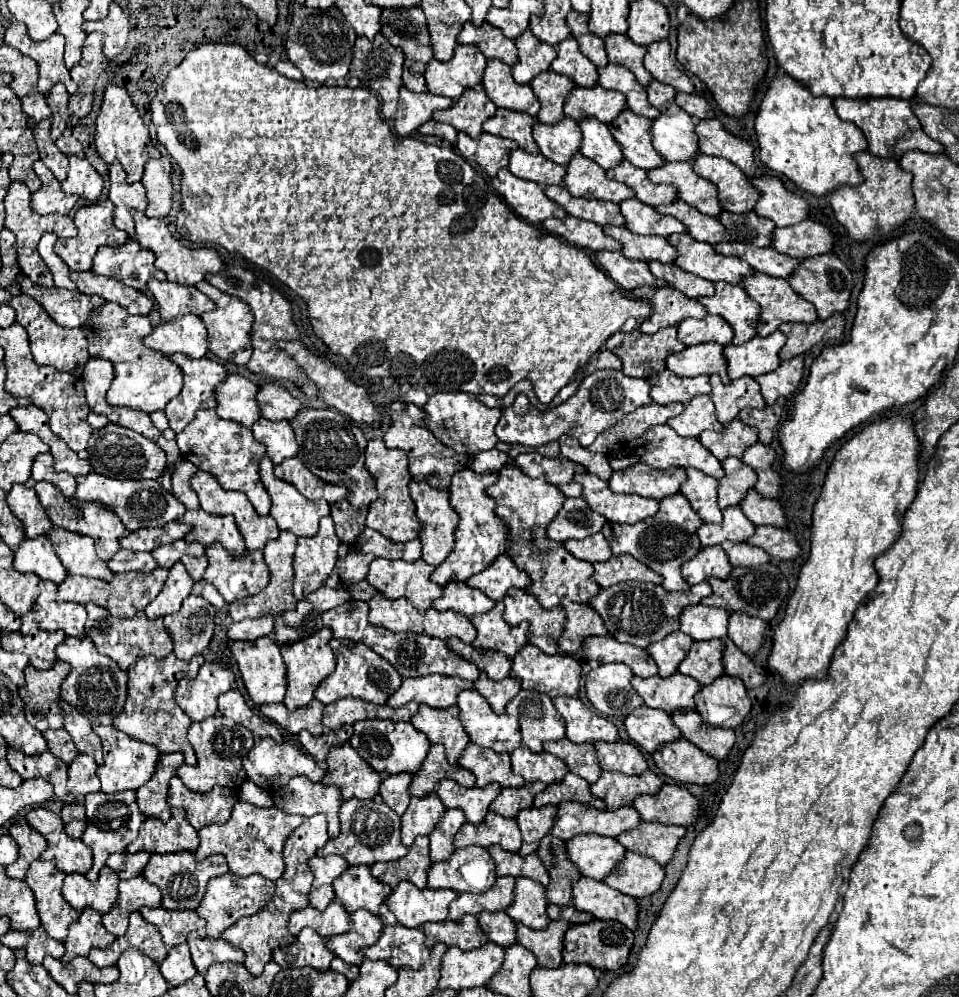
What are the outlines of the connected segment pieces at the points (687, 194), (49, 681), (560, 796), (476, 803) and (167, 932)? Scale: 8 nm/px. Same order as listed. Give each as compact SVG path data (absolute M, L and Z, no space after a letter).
M664 164L662 168L654 168L648 172L648 178L654 184L672 184L678 188L680 200L696 208L706 216L718 218L722 214L722 206L718 200L718 188L706 178L698 176L692 164Z
M56 660L50 670L26 668L26 686L20 688L20 696L26 706L26 720L36 730L46 732L62 728L64 710L58 706L60 684L68 674L68 664Z
M568 774L562 782L556 782L552 786L548 786L544 792L540 792L540 796L536 796L534 800L534 806L536 808L542 808L546 804L562 804L562 802L582 802L582 804L590 804L598 810L606 810L606 804L604 800L596 798L592 792L590 792L590 784L576 776L576 774Z
M442 780L436 794L446 808L460 808L470 824L480 824L480 820L484 820L488 814L490 802L500 794L500 790L500 784L490 784L484 788L460 788L458 784L452 784L452 780Z
M140 908L140 914L150 924L158 926L162 940L168 948L186 942L186 936L196 930L200 936L206 934L206 922L198 918L196 912L190 910L166 910L166 908Z

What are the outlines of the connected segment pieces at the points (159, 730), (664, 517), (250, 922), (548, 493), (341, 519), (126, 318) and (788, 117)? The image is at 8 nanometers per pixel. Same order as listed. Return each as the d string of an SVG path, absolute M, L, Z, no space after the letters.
M170 654L164 660L158 660L154 656L142 656L140 660L136 660L132 664L132 668L128 668L128 700L124 706L124 712L120 716L116 716L114 720L114 728L126 732L130 738L152 744L158 748L158 752L166 754L166 752L182 752L186 758L188 766L196 764L196 756L194 750L186 738L186 732L192 724L192 720L188 718L188 714L184 714L184 710L176 704L174 700L174 692L176 692L176 684L182 678L190 678L198 674L198 658L192 658L190 662L178 660L174 654Z
M674 494L674 496L660 500L660 510L654 516L650 516L648 520L642 520L632 526L608 522L602 528L602 534L612 544L614 554L630 554L638 562L646 564L650 570L658 572L664 578L662 586L666 590L688 590L690 584L682 578L680 568L684 562L692 560L702 550L702 544L696 536L696 530L700 528L700 524L702 524L702 520L692 510L690 502L682 494Z
M316 814L304 820L304 824L300 828L296 828L286 844L284 844L284 858L286 858L286 870L284 876L280 880L276 880L276 894L274 898L268 902L268 906L258 912L256 916L250 918L242 918L238 920L238 924L234 924L232 928L228 928L228 932L224 932L224 940L232 942L232 946L242 948L246 952L246 968L250 974L260 976L264 966L272 960L272 952L280 946L288 946L290 944L290 932L288 932L288 920L292 912L304 910L310 906L308 894L312 888L312 872L308 868L308 860L316 854L318 848L322 848L328 842L328 834L326 834L326 816L324 814Z
M506 464L500 470L498 482L488 488L488 494L496 500L496 514L510 528L512 544L508 548L508 554L528 572L532 580L528 592L538 598L542 608L560 606L562 598L574 602L588 602L598 594L600 586L592 580L592 564L572 558L572 554L566 552L564 544L552 544L552 540L544 540L544 528L552 522L552 516L556 516L560 504L564 502L558 488L546 482L544 476L530 478L514 464Z
M306 408L292 422L292 428L296 434L296 442L300 446L298 458L304 462L304 466L316 476L320 476L322 480L332 482L332 484L344 484L350 490L344 500L332 504L330 516L336 524L338 538L346 544L352 544L366 528L364 520L368 514L368 506L378 496L376 482L364 466L364 450L366 450L364 432L358 428L354 420L350 420L348 416L336 410L328 410L328 408L320 408L320 410Z
M106 302L96 316L90 316L82 326L88 338L88 352L92 358L106 358L114 364L114 380L108 390L108 402L114 406L128 406L142 412L164 410L164 406L180 394L182 372L162 352L150 350L142 340L152 332L152 324L146 316L128 314L128 310L116 302Z
M788 74L774 76L768 84L754 122L760 160L776 174L784 174L804 192L824 196L834 188L862 182L858 164L852 154L866 150L866 138L862 130L838 118L832 98L814 96L802 82Z

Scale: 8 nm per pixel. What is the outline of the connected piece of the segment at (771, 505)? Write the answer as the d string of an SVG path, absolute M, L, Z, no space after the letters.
M756 490L748 492L744 504L740 504L742 512L756 524L756 526L776 526L786 528L786 514L778 500L764 498Z

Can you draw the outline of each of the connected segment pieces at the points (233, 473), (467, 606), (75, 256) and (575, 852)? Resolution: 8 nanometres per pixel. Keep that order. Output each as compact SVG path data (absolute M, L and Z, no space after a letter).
M200 410L196 412L196 418L188 424L188 428L184 428L184 432L176 436L176 442L182 452L182 458L196 464L198 470L216 476L224 490L244 492L256 512L260 516L268 516L270 496L266 488L262 488L258 474L260 460L266 456L266 446L252 436L250 428L240 428L240 424L222 420L214 410Z
M452 582L444 586L444 594L438 600L434 600L432 606L436 610L454 610L464 616L474 616L494 608L494 602L480 590L474 590L464 582Z
M110 200L78 208L78 212L74 216L78 236L64 240L64 244L60 244L60 246L56 242L56 254L70 266L70 270L92 270L92 258L94 258L98 246L104 246L104 244L106 246L122 246L128 242L128 234L124 230L118 230L112 224L112 218L114 218L114 204Z
M576 836L576 840L568 840L566 844L572 862L584 876L594 880L604 880L608 872L612 872L616 864L624 860L626 854L626 848L618 844L616 838Z

